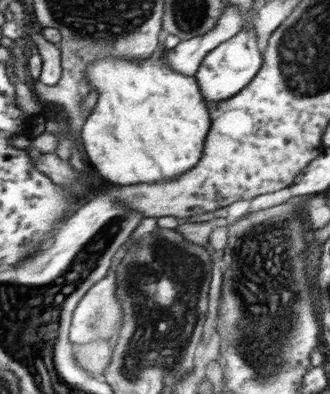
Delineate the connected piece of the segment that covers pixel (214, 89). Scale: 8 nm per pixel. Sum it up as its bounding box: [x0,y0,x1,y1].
[193,27,262,103]

